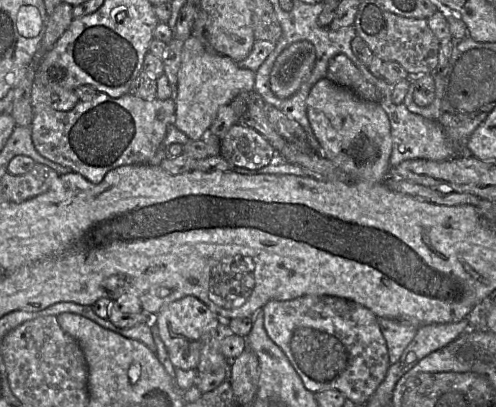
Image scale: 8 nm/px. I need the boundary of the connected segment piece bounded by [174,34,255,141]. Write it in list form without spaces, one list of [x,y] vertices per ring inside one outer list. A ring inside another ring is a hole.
[[[190,35],[184,42],[179,78],[175,87],[174,125],[190,140],[200,140],[209,132],[221,106],[229,104],[243,92],[255,89],[255,72],[240,68],[231,58],[209,53],[201,42]]]

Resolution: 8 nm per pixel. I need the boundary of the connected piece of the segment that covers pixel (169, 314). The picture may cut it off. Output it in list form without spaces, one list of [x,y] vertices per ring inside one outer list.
[[[194,296],[176,300],[152,317],[173,366],[182,370],[196,369],[200,359],[202,338],[216,327],[221,318]]]

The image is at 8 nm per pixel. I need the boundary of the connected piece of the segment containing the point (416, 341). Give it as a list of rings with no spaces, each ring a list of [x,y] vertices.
[[[466,317],[448,324],[429,324],[417,329],[413,340],[408,344],[399,361],[394,365],[417,363],[430,353],[439,350],[458,338],[469,329]]]

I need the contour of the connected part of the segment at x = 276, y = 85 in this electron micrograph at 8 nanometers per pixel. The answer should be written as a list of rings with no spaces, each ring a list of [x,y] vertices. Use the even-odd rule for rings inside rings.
[[[308,41],[295,42],[276,58],[270,73],[270,89],[281,99],[295,94],[310,76],[316,60],[316,51]]]

